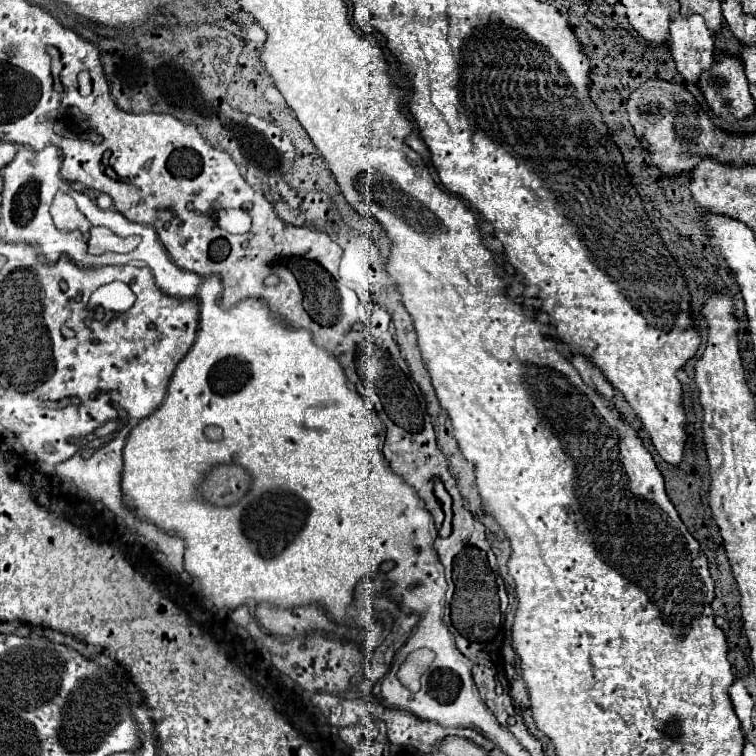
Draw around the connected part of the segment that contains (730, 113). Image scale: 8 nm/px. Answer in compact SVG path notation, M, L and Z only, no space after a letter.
M721 57L701 75L699 87L715 117L735 123L747 119L755 111L743 65L735 57Z

